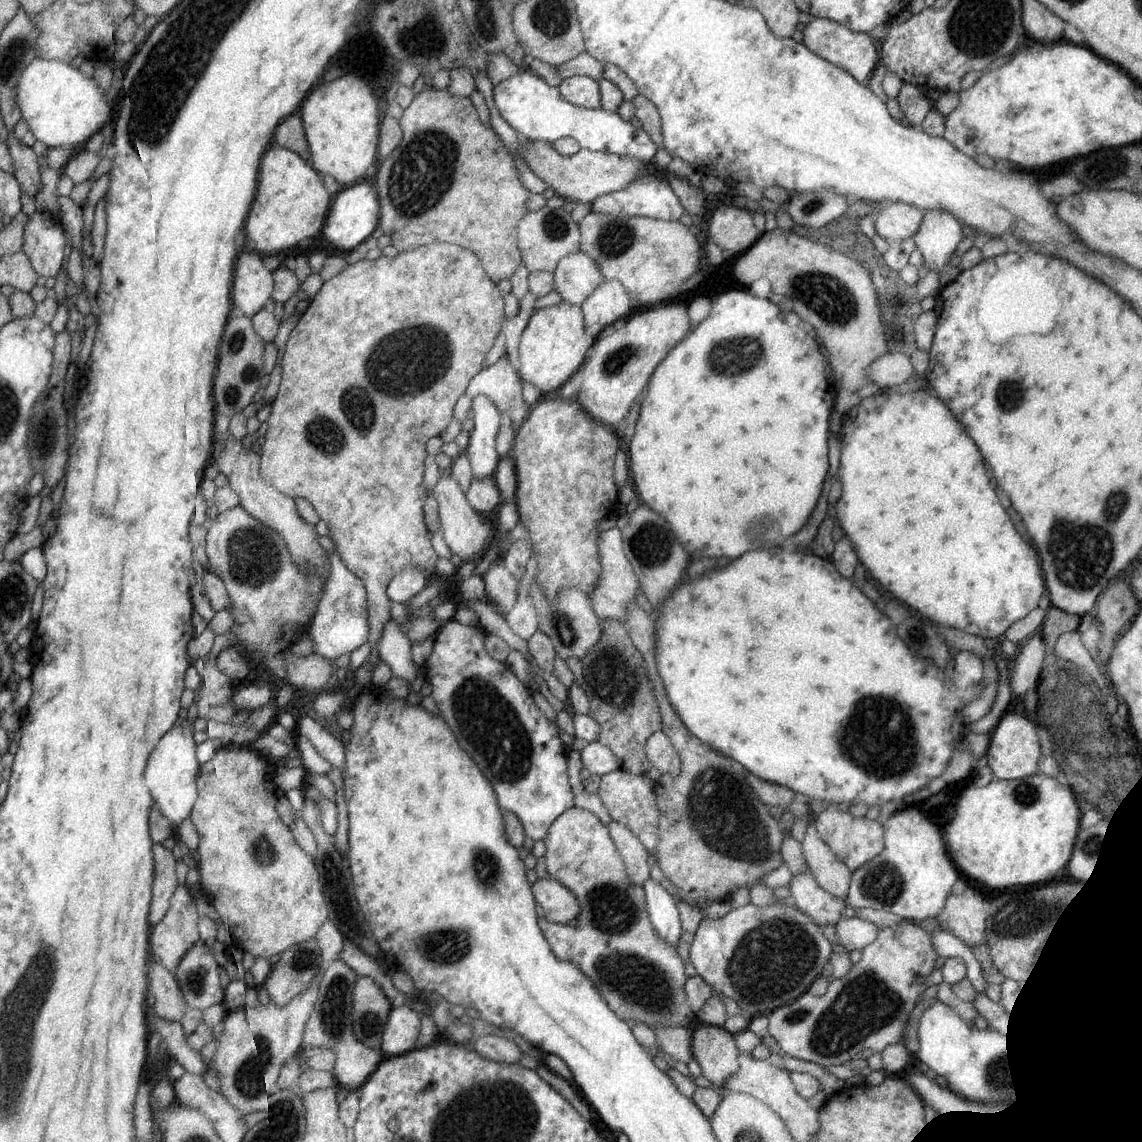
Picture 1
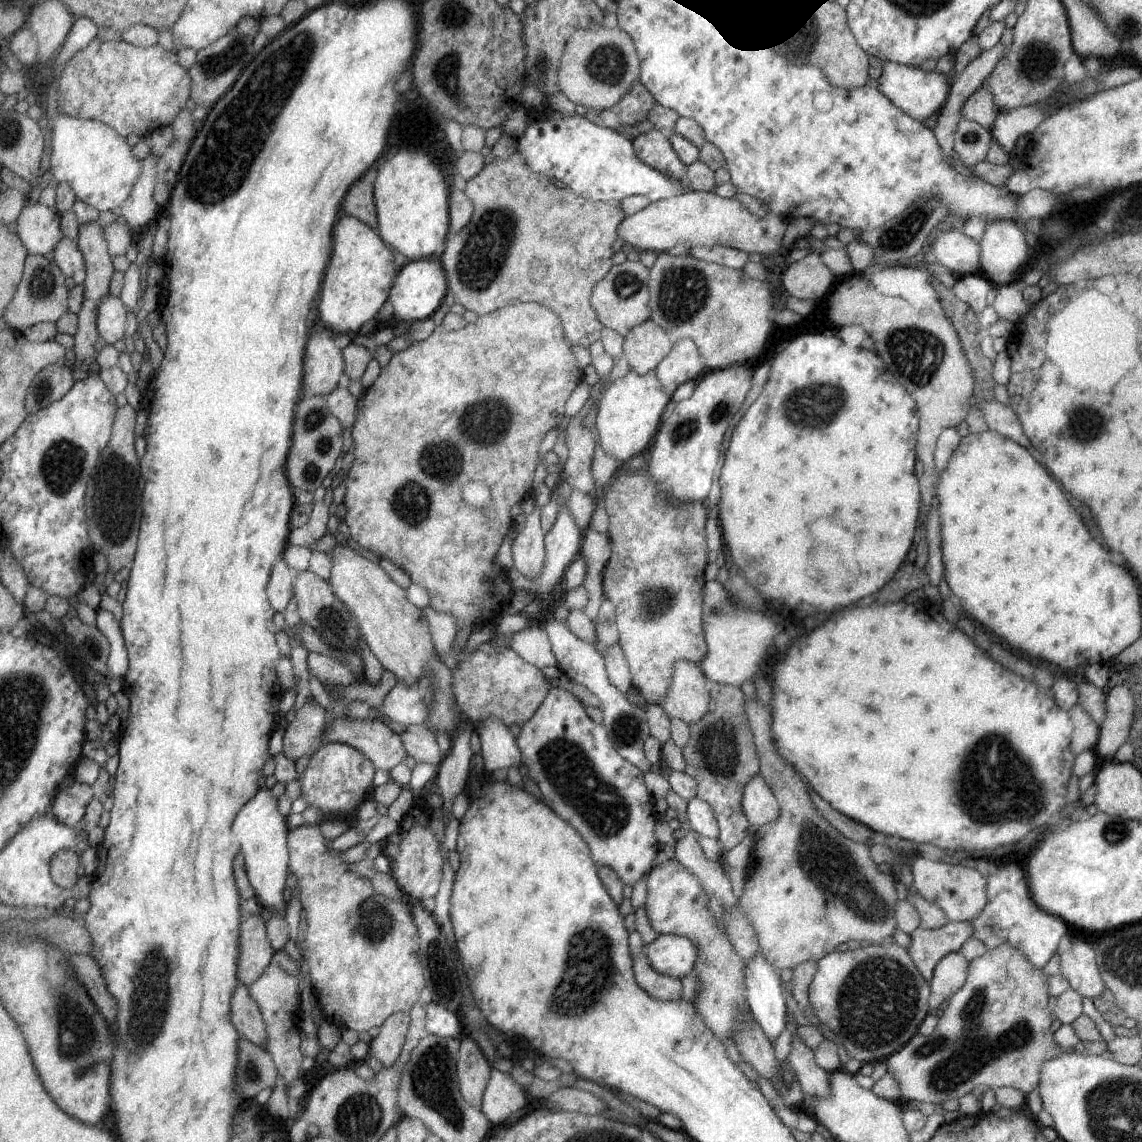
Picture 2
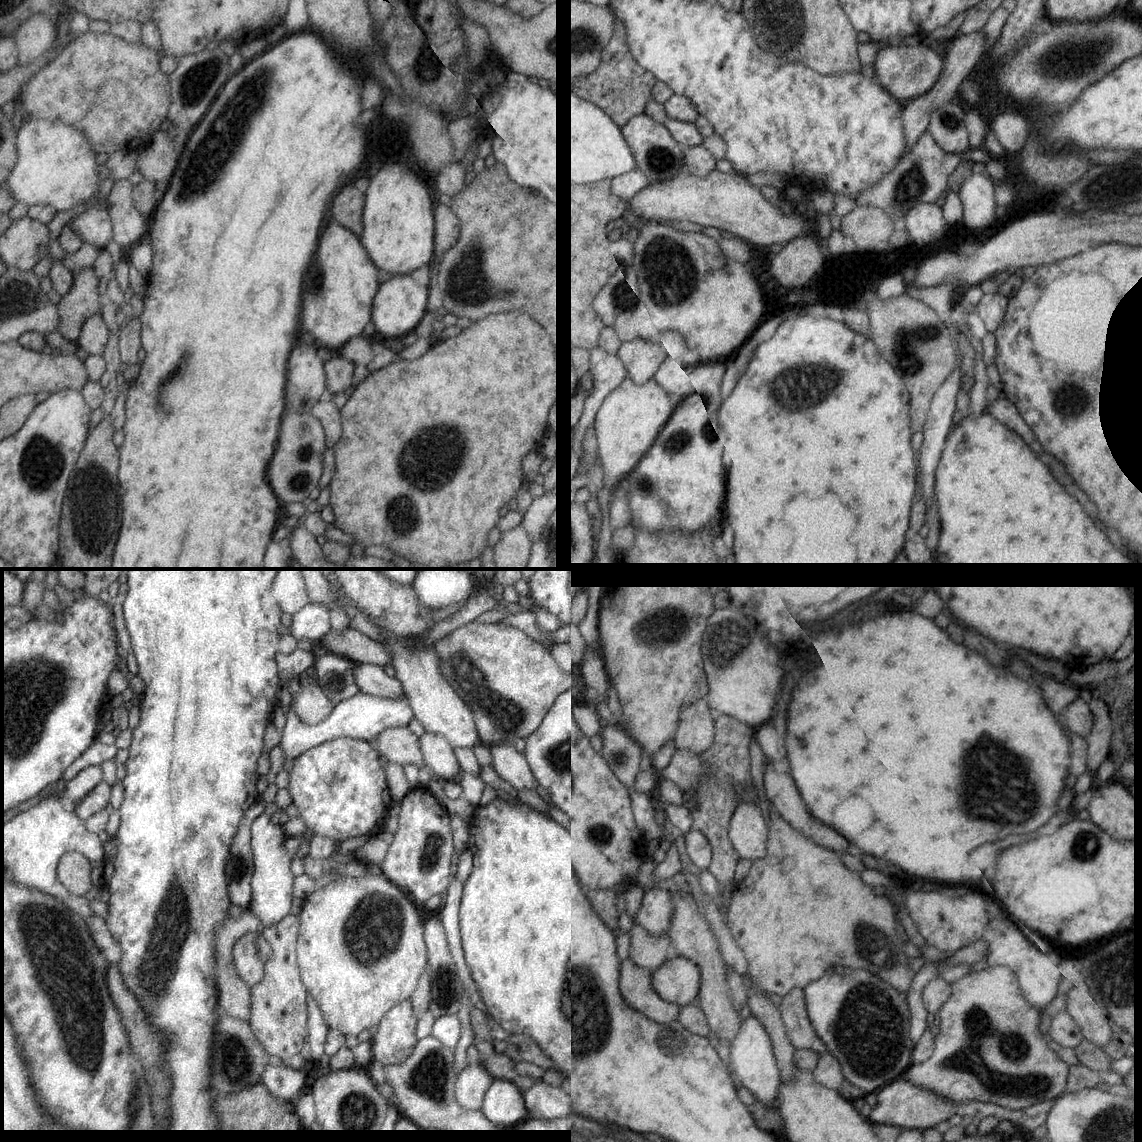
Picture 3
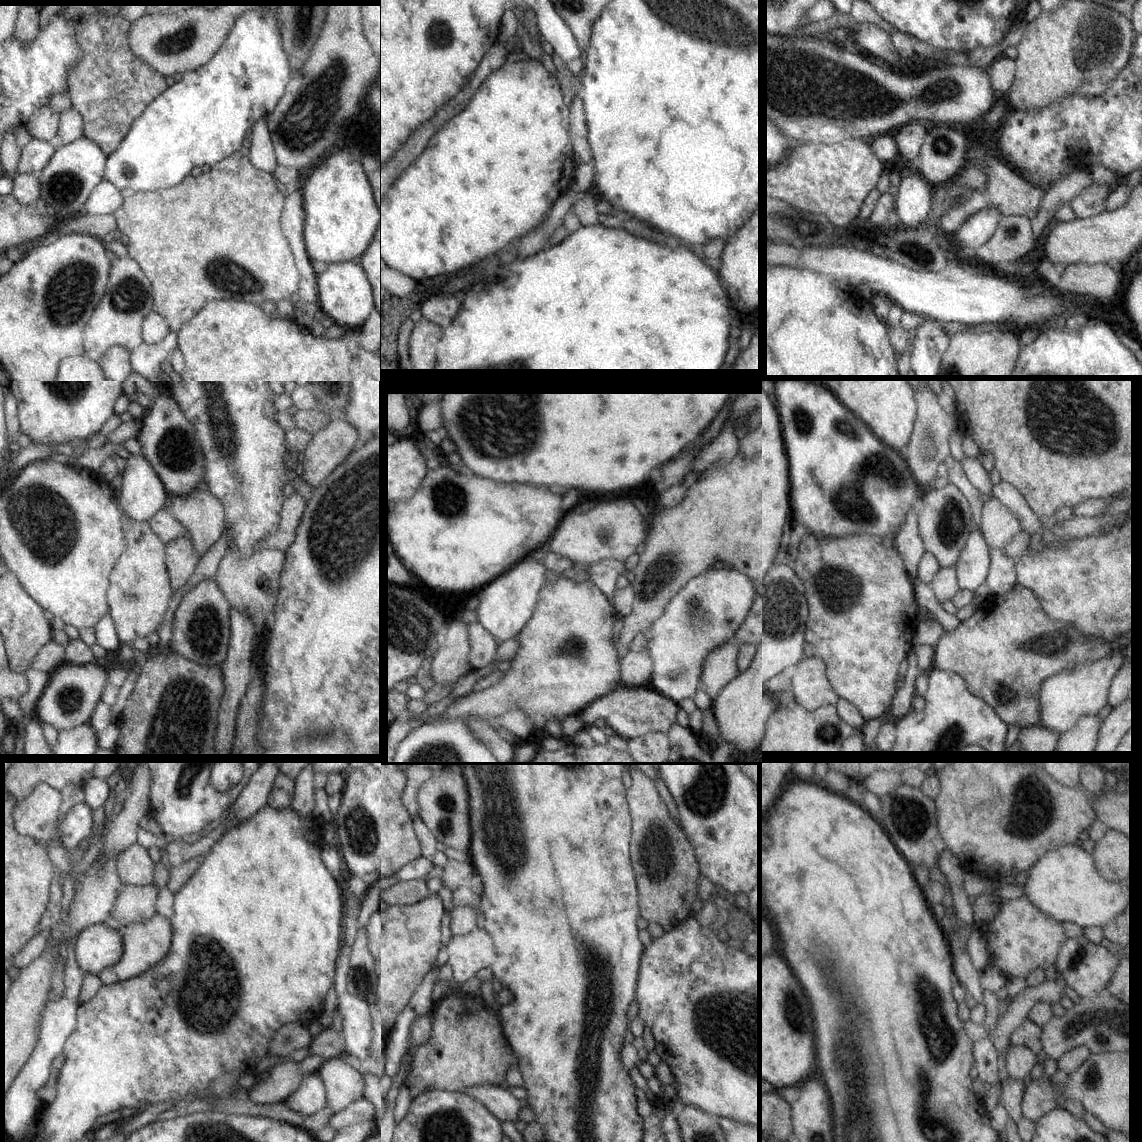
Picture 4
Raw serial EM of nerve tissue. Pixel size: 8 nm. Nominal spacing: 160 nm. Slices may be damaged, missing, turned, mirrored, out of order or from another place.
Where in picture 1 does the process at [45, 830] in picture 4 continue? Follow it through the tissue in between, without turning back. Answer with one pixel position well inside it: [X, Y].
[659, 751]

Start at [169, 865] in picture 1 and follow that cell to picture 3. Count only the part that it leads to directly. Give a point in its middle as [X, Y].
[251, 969]

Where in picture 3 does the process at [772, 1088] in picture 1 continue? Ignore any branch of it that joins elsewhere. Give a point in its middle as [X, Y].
[818, 1122]

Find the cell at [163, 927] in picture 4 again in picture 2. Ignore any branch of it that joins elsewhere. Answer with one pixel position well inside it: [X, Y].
[662, 988]

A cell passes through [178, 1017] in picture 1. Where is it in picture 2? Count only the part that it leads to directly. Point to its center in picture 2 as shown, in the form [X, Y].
[247, 1016]

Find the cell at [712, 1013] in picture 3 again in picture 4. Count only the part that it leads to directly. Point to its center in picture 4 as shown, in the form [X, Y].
[122, 833]

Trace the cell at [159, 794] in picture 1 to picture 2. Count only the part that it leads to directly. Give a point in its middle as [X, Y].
[265, 834]

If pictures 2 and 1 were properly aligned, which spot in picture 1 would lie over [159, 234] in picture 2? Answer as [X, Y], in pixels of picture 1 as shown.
[86, 175]

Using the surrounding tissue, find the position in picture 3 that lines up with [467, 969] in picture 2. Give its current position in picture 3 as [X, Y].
[478, 967]

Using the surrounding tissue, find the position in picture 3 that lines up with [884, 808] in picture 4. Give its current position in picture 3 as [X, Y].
[206, 83]

